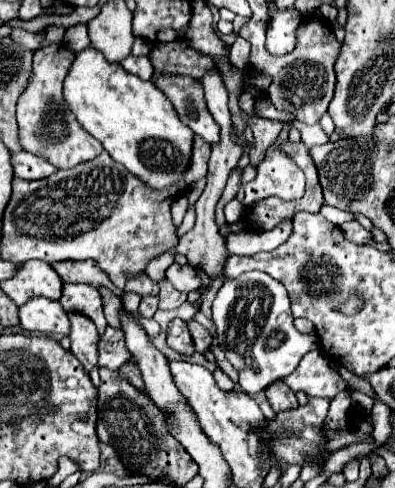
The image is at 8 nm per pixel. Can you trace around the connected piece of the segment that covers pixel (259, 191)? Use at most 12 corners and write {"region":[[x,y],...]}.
{"region":[[294,122],[270,146],[258,176],[236,198],[250,206],[268,196],[304,196],[304,172],[280,144]]}

